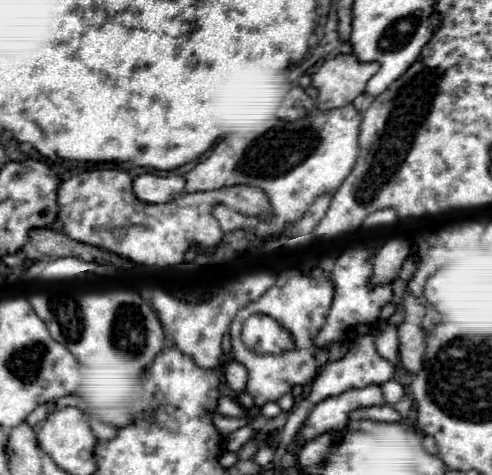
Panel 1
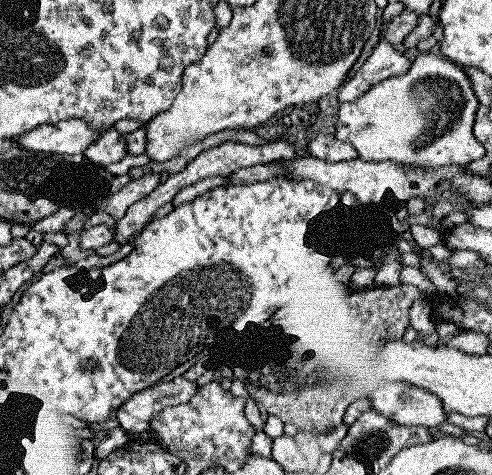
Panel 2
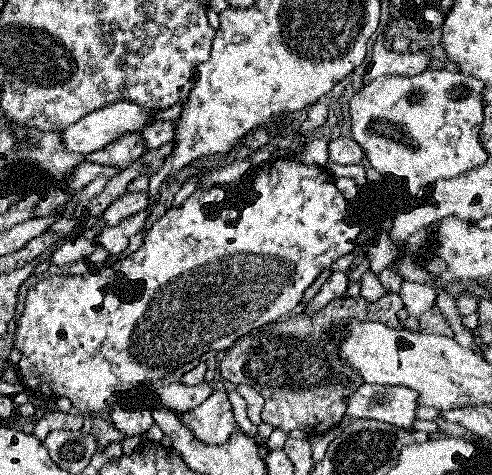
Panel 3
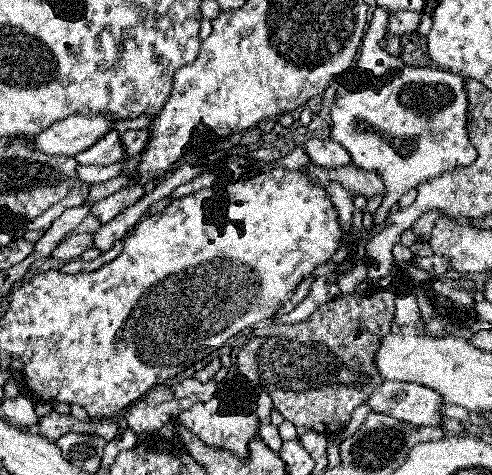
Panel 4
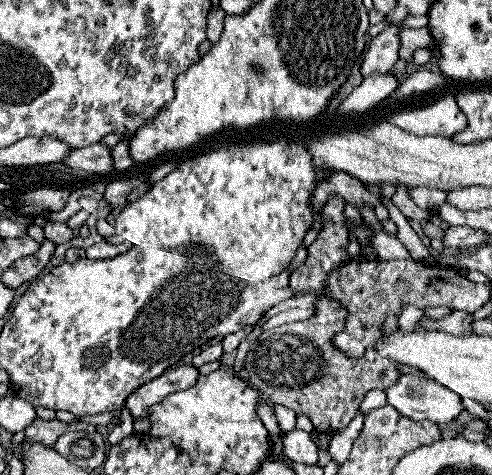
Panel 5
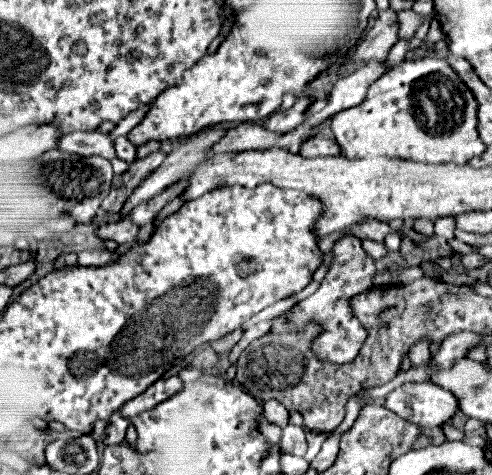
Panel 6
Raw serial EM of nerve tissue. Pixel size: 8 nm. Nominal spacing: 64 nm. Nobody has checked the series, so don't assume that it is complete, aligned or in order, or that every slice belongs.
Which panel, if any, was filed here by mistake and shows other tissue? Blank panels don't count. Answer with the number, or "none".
1

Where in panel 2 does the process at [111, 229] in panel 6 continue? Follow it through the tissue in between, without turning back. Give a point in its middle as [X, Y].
[96, 237]

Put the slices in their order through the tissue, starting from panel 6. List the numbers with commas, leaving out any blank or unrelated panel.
6, 5, 2, 4, 3

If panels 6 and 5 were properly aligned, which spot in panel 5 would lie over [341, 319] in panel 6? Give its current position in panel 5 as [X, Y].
[325, 297]

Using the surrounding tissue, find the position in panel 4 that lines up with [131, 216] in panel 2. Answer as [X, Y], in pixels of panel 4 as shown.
[119, 218]

